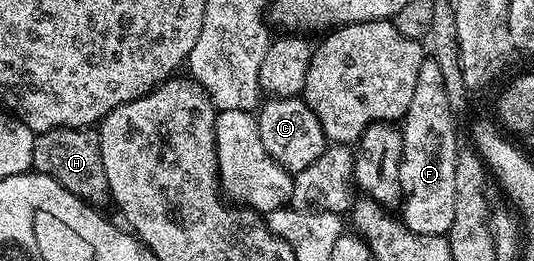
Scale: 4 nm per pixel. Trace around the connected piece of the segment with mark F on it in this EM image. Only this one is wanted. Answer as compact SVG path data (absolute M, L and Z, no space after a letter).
M427 59L423 67L419 67L419 79L415 79L415 95L411 95L411 107L405 112L400 126L399 220L412 233L445 235L449 232L451 221L455 219L455 163L459 138L453 120L455 114L447 103L447 87L443 87L439 63Z

